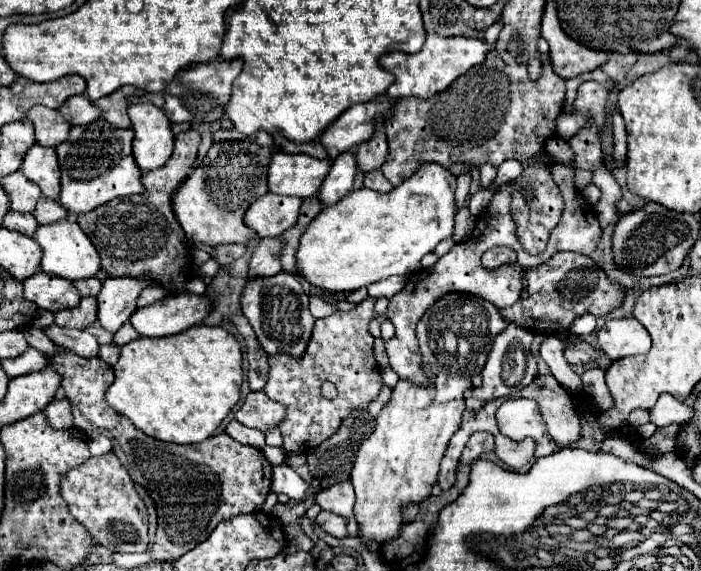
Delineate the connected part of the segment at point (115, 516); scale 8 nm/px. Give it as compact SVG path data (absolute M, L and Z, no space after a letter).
M114 453L90 457L80 467L68 471L62 481L62 497L70 513L90 531L104 547L118 553L134 553L148 549L148 511L136 487Z

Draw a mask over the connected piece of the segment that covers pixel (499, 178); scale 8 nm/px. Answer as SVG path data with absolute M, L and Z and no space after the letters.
M504 161L504 163L498 167L498 175L496 175L496 179L494 179L494 193L500 191L500 185L502 185L502 183L518 179L520 171L522 171L520 161Z

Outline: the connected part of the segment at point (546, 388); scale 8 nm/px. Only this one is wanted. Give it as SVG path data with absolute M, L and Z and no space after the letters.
M540 375L532 383L532 399L540 405L548 433L554 441L570 447L582 433L572 395L552 375Z

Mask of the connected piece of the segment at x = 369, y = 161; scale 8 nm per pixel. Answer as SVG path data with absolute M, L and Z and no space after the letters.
M378 121L374 137L358 145L358 151L356 151L358 171L362 171L366 175L374 169L380 169L382 163L386 161L386 155L388 155L388 141L384 135L384 123Z

